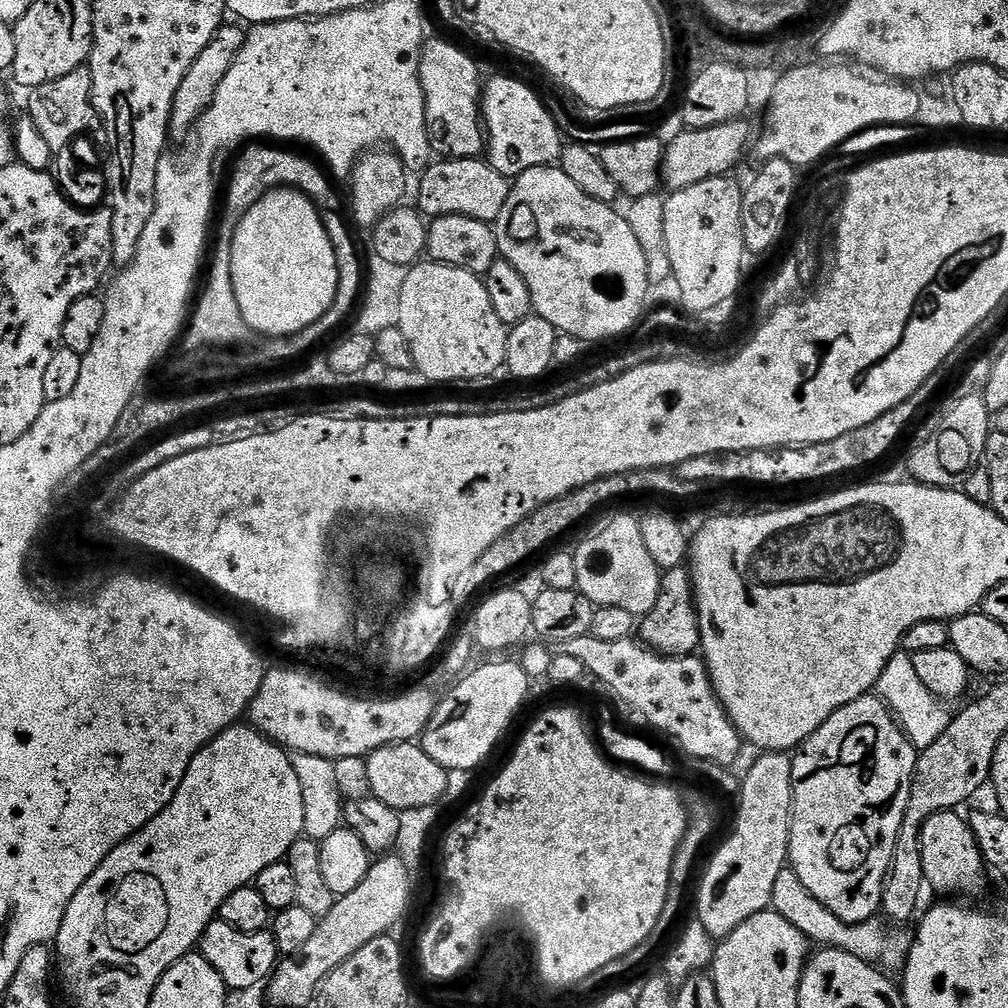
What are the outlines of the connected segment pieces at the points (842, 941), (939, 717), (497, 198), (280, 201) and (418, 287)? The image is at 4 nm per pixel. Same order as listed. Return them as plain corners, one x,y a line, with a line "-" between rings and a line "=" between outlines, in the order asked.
785,866
782,874
778,874
778,879
774,881
770,908
782,918
786,918
786,922
790,922
790,926
799,930
813,945
846,950
868,964
875,964
884,970
903,969
908,961
908,951
912,949
912,936
904,933
903,927
889,926
880,918
873,918
861,924
842,922
838,914
826,910
826,906
822,906
822,902
818,902
818,898
814,898
814,894
810,894
806,886
802,886
798,874
791,866
=
903,650
891,656
886,662
886,670
882,670
882,678
878,678
874,692
884,701
889,712
896,717
896,723
917,750
934,746
934,742
946,730
946,726
953,718
953,713
948,712
949,705
934,694
930,694
926,686
922,686
922,678
914,674
911,655
=
484,158
438,160
429,163
428,167
419,173
420,189
416,192
415,203
425,217
465,216
494,222
498,214
502,214
502,206
506,206
506,198
512,189
509,177
498,174
498,170
491,168
=
280,187
265,191
256,204
250,206
242,222
238,222
230,274
233,275
238,310
253,333
261,332
264,338
288,337
317,322
330,310
340,281
336,251
326,234
321,209
295,188
=
417,262
408,268
405,285
402,286
400,321
398,326
410,346
415,371
421,372
436,384
452,384
455,380
484,380
504,368
506,338
509,325
498,318
490,294
486,294
483,279
465,268
449,264

